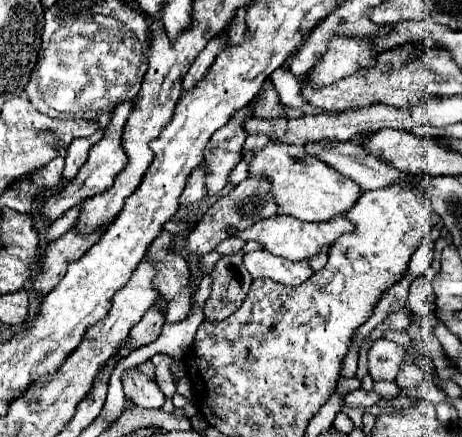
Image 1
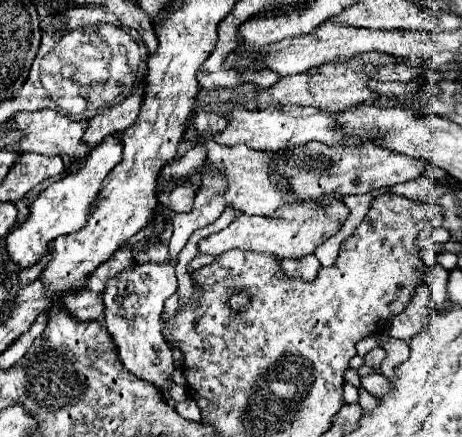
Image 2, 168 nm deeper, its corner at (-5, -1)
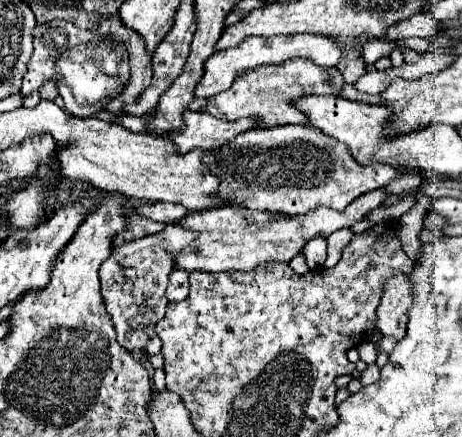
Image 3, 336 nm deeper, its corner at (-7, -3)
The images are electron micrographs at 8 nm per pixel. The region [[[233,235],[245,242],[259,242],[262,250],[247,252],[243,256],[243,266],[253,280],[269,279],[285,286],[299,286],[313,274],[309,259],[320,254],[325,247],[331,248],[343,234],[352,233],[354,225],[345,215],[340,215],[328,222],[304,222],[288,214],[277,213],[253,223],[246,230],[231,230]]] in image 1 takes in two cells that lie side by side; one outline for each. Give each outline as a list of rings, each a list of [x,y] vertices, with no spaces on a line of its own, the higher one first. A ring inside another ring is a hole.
[[[277,213],[271,218],[265,218],[260,222],[253,223],[252,226],[246,230],[231,230],[233,235],[239,237],[245,242],[253,241],[259,242],[263,249],[269,253],[286,260],[296,262],[300,260],[309,260],[314,256],[320,254],[325,247],[331,248],[343,234],[352,233],[354,225],[345,215],[340,215],[328,222],[304,222],[299,218],[289,217],[288,214]]]
[[[266,249],[247,252],[243,256],[243,266],[253,280],[269,279],[285,286],[299,286],[313,274],[309,260],[292,262]]]

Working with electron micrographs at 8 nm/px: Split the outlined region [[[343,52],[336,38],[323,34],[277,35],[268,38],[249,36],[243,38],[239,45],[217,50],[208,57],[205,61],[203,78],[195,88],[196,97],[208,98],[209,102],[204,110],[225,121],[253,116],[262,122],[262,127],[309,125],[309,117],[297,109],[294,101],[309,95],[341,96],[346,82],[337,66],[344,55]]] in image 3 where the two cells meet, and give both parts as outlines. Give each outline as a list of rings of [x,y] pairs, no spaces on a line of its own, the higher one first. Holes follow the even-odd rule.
[[[323,34],[277,35],[268,38],[249,36],[235,47],[217,50],[205,61],[204,75],[195,88],[196,97],[210,98],[231,87],[237,77],[254,72],[263,66],[283,64],[291,59],[302,58],[314,61],[320,66],[338,66],[343,57],[343,48],[334,37]]]
[[[296,58],[283,64],[263,66],[237,77],[226,91],[208,98],[204,108],[207,113],[225,121],[235,121],[242,117],[257,117],[262,127],[279,125],[310,124],[309,117],[300,112],[294,101],[309,95],[341,96],[346,82],[337,66],[320,66],[309,59]]]

